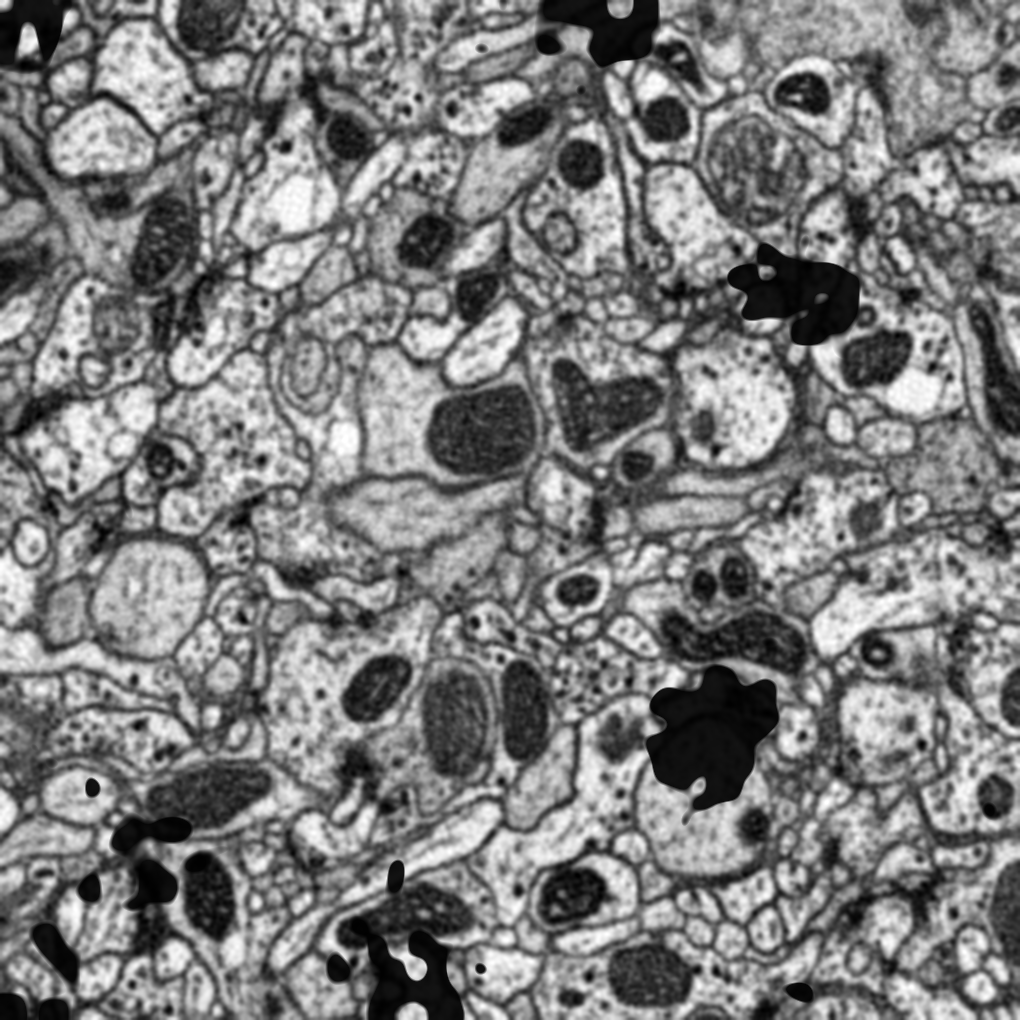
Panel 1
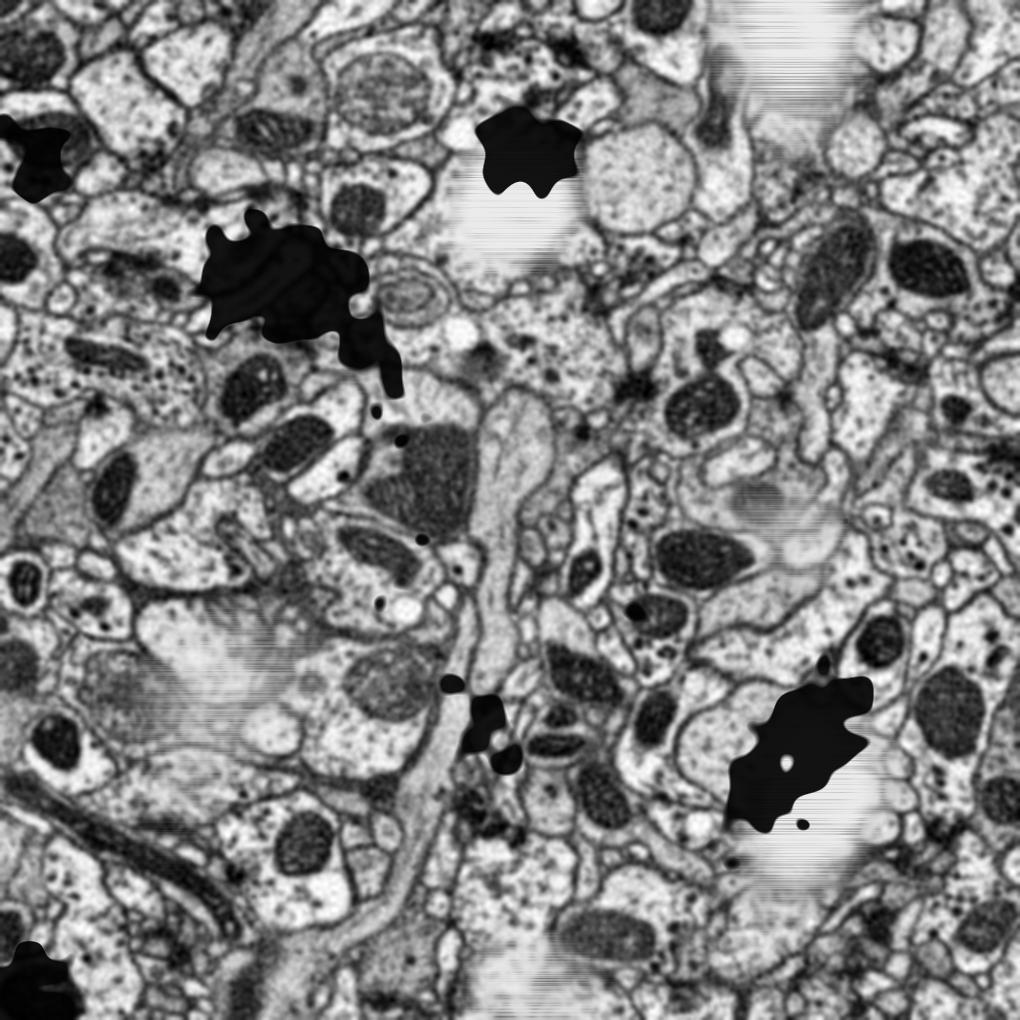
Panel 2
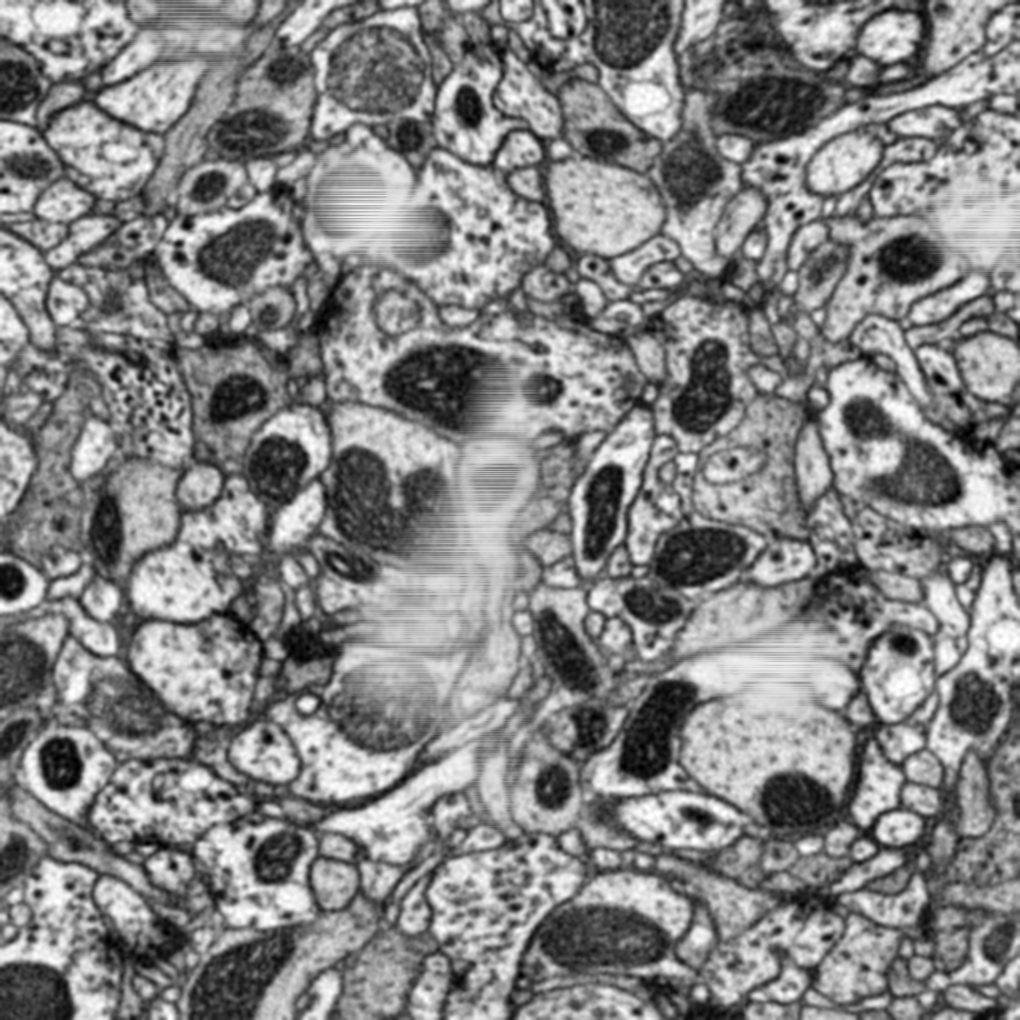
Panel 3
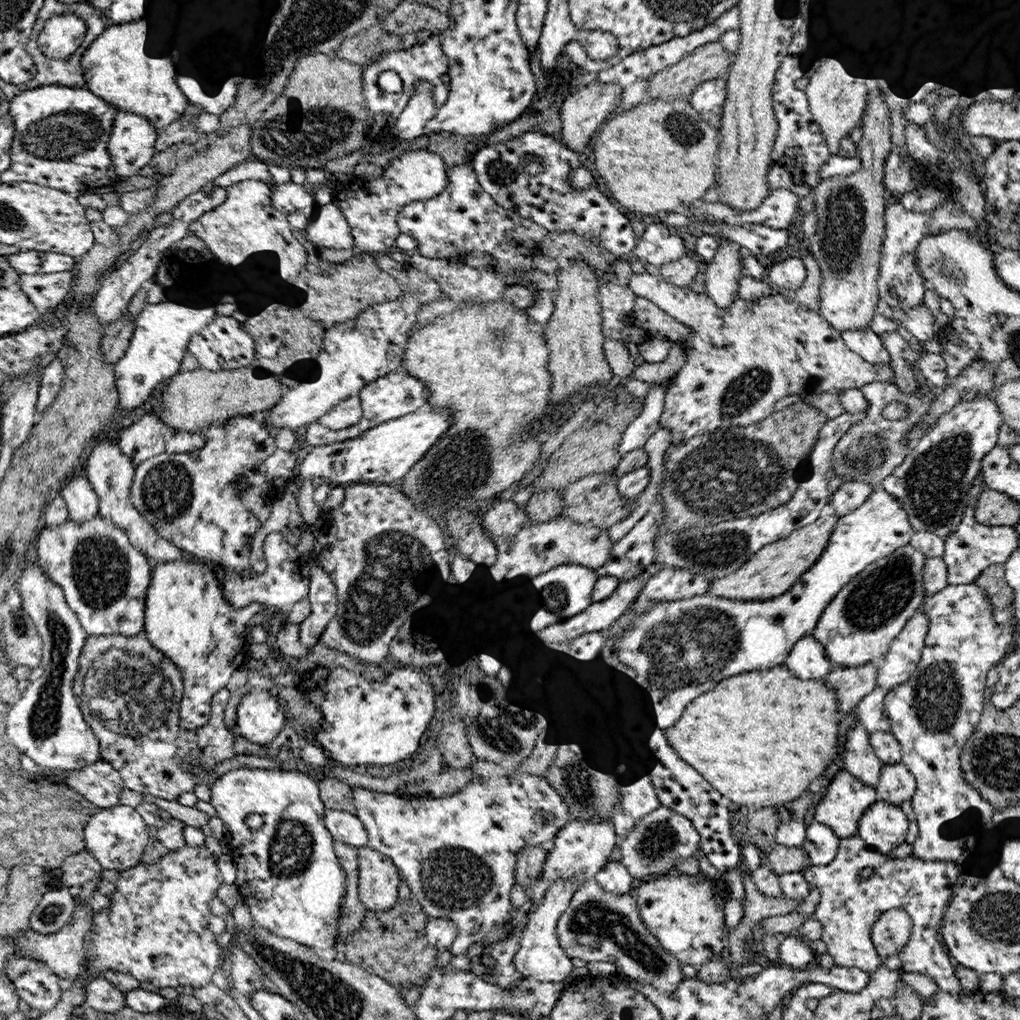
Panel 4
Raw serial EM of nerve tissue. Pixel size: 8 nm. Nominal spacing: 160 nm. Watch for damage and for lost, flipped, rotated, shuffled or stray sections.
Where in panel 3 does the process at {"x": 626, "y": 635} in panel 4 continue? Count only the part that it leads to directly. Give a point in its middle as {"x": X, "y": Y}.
{"x": 849, "y": 611}

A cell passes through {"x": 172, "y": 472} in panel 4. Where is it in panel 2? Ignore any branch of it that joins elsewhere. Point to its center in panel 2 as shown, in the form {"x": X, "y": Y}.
{"x": 182, "y": 553}

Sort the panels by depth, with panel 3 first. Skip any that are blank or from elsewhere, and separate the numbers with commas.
3, 2, 1, 4

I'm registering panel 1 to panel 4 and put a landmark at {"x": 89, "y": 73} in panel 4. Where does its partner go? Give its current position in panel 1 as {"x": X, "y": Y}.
{"x": 133, "y": 37}

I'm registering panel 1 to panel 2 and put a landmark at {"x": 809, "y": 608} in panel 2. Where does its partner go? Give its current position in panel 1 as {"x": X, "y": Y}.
{"x": 558, "y": 821}

